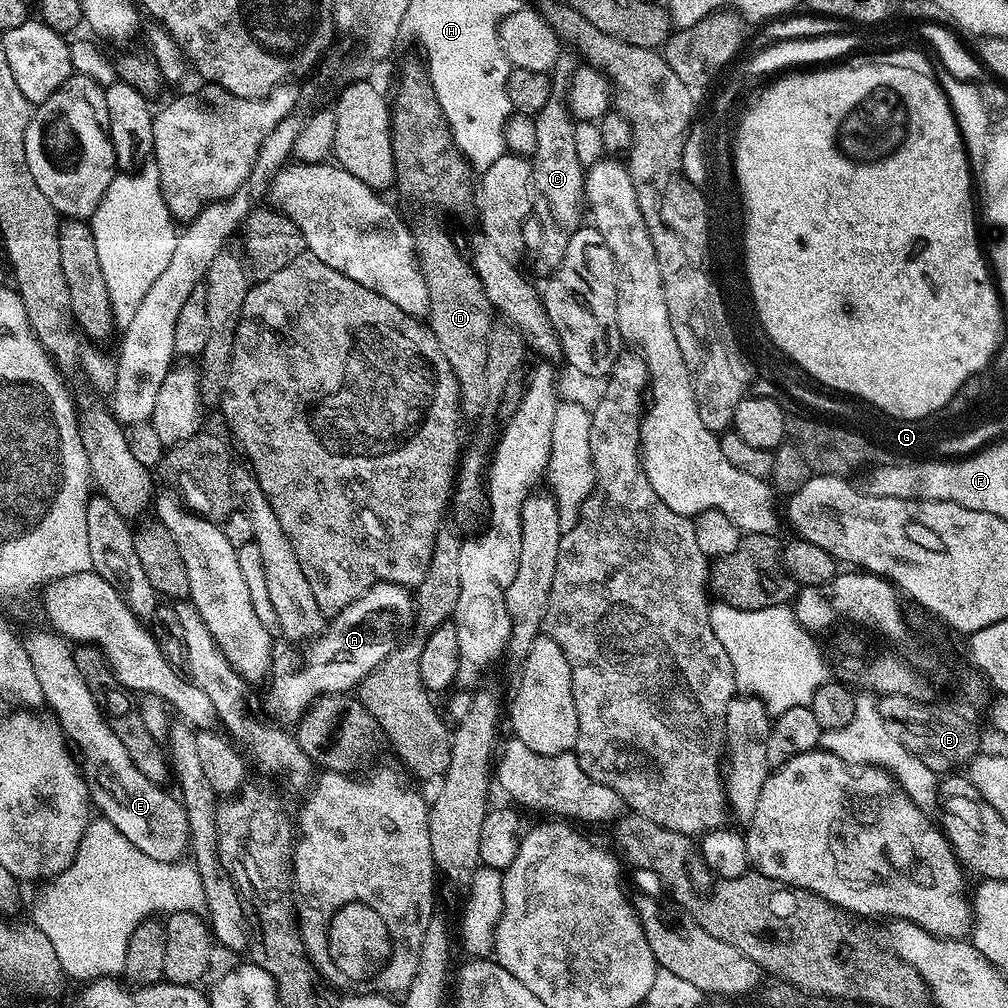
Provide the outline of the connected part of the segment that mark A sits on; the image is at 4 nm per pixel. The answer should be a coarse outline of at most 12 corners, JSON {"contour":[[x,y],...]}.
{"contour":[[375,584],[333,617],[292,674],[273,659],[264,706],[293,727],[353,691],[411,627],[413,599]]}

